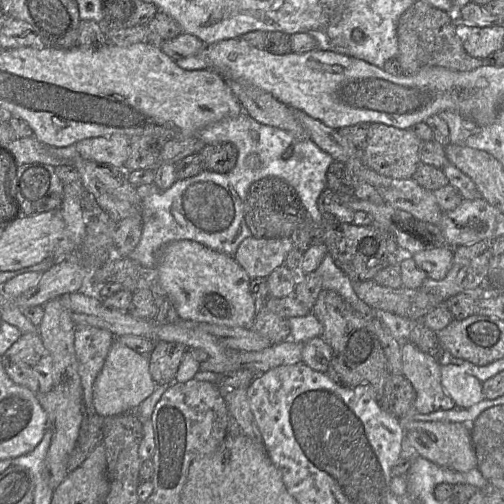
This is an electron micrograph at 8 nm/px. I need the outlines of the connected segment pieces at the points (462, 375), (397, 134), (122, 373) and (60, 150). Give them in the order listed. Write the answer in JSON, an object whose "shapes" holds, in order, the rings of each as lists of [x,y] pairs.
{"shapes":[[[[455,364],[441,365],[444,390],[458,408],[469,408],[485,399],[482,382]]],[[[382,123],[369,125],[368,141],[366,147],[360,151],[360,158],[364,165],[378,174],[395,178],[411,178],[420,163],[419,149],[422,140],[410,129],[399,129]]],[[[114,339],[104,365],[94,382],[93,408],[102,417],[133,412],[155,390],[149,371],[148,357]]],[[[34,136],[15,139],[8,144],[13,153],[16,165],[41,162],[52,166],[72,164],[73,158],[79,155],[75,144],[66,147],[55,147],[40,142]]]]}

